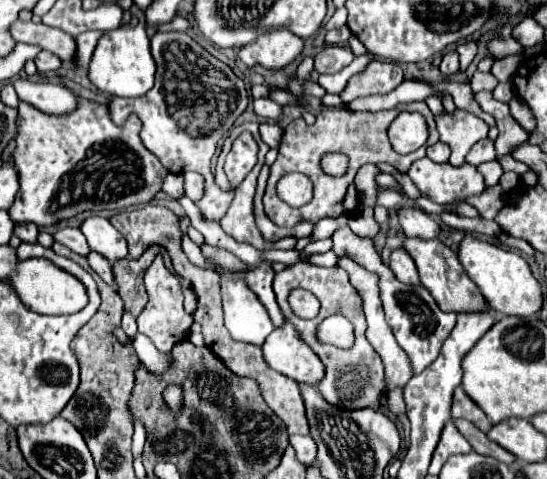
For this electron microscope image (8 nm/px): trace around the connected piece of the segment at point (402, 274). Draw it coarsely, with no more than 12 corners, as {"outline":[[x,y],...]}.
{"outline":[[404,249],[392,251],[390,269],[398,281],[420,283],[416,265]]}

